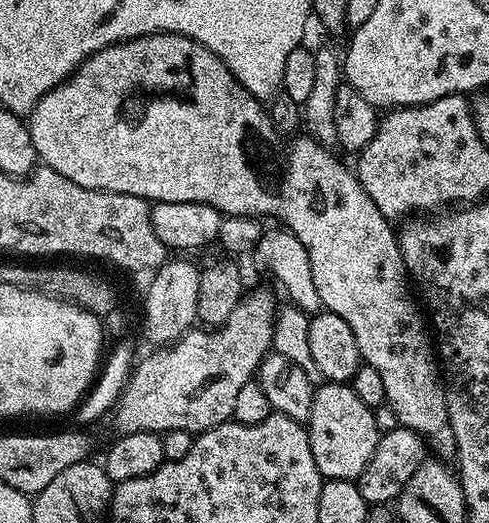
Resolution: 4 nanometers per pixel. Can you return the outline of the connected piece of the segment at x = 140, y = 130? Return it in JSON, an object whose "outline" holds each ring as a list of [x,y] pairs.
{"outline":[[[154,32],[145,37],[135,37],[129,41],[119,41],[116,45],[107,45],[102,51],[87,57],[71,73],[64,84],[55,85],[50,92],[42,95],[40,101],[33,107],[26,124],[36,148],[37,158],[43,164],[49,165],[54,171],[58,171],[58,175],[66,175],[66,179],[78,183],[78,187],[143,197],[149,203],[157,201],[165,201],[166,203],[206,203],[218,210],[221,215],[230,217],[252,217],[257,219],[277,217],[281,221],[277,222],[289,233],[296,236],[298,242],[302,243],[302,246],[309,253],[314,290],[318,293],[321,306],[327,312],[346,319],[350,331],[354,331],[354,339],[358,339],[363,364],[374,367],[374,371],[378,371],[378,375],[382,375],[382,383],[386,386],[386,404],[394,411],[397,422],[403,428],[414,431],[419,437],[425,438],[427,448],[431,452],[433,449],[436,452],[433,454],[437,458],[455,458],[456,440],[454,439],[454,431],[448,425],[448,405],[444,401],[444,386],[441,378],[437,374],[436,377],[432,374],[435,369],[436,372],[438,369],[438,357],[434,352],[434,341],[430,336],[425,314],[422,312],[421,306],[414,300],[414,293],[410,288],[410,278],[400,254],[400,243],[397,234],[394,232],[393,222],[384,217],[382,211],[378,211],[378,207],[374,207],[374,199],[370,199],[370,195],[366,195],[366,191],[355,172],[349,166],[347,169],[332,154],[333,150],[329,146],[320,144],[312,136],[300,135],[295,138],[296,166],[292,169],[292,177],[283,177],[280,174],[280,161],[276,158],[275,151],[272,150],[272,140],[276,141],[278,136],[272,128],[272,121],[266,112],[265,106],[257,101],[254,95],[250,95],[250,91],[246,91],[242,87],[242,83],[238,83],[238,79],[234,79],[234,75],[228,70],[226,63],[222,63],[222,59],[218,59],[218,55],[214,55],[214,51],[202,47],[202,43],[198,43],[194,39],[183,37],[177,33]]]}

